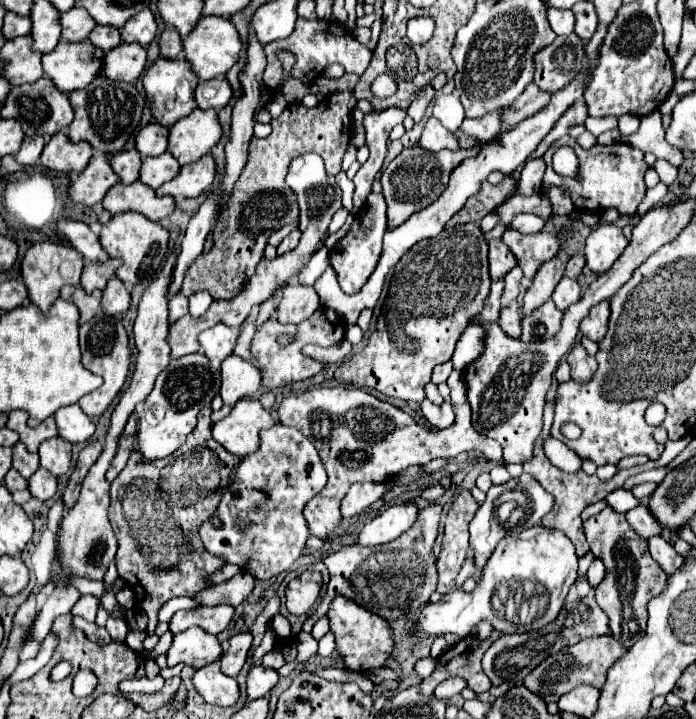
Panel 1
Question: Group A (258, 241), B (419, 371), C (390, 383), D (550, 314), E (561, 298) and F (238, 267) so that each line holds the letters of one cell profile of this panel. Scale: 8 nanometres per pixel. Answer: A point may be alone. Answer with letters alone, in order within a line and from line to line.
A F
B C
D
E

